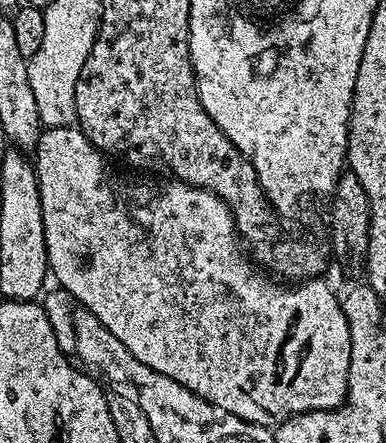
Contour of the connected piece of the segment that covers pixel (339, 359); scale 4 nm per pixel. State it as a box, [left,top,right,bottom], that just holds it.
[33,127,351,426]

